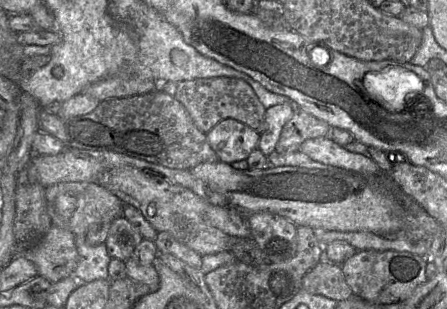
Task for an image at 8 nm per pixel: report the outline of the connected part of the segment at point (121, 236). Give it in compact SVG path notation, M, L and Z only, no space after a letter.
M121 215L112 221L104 243L111 258L126 261L143 239L139 230Z

